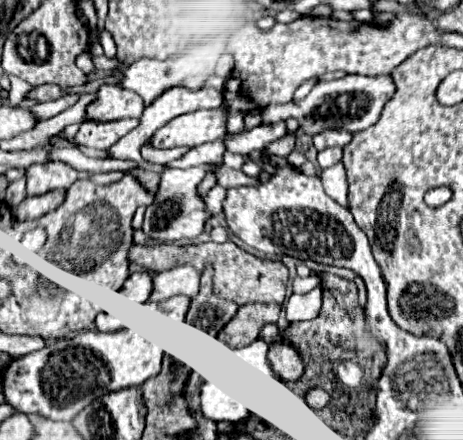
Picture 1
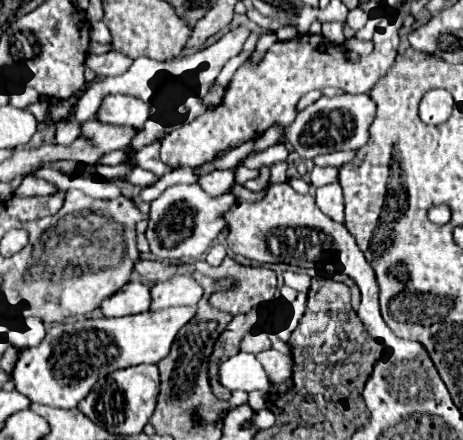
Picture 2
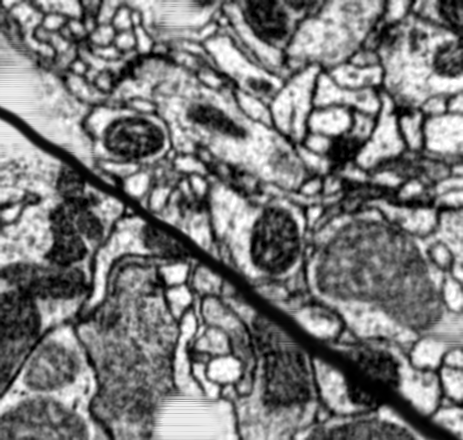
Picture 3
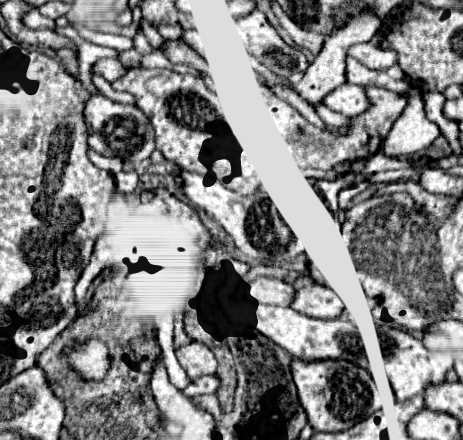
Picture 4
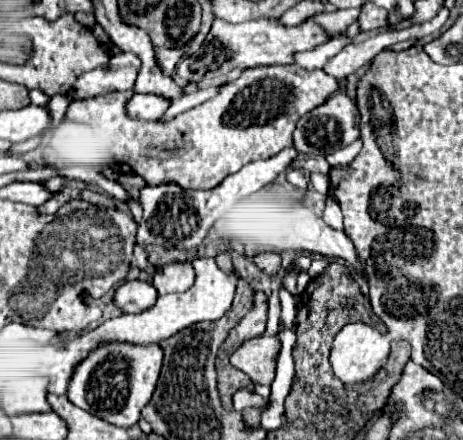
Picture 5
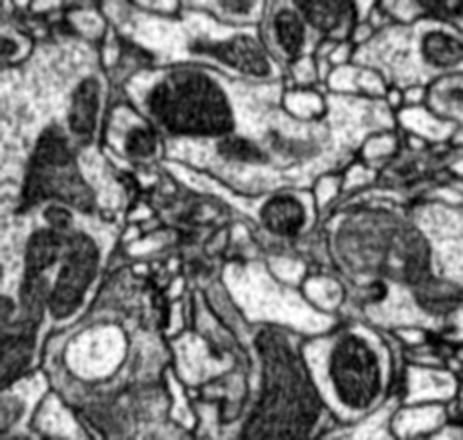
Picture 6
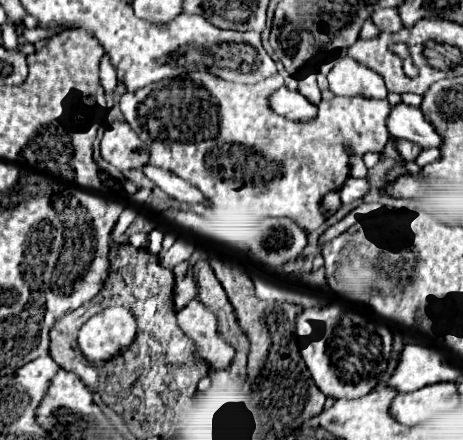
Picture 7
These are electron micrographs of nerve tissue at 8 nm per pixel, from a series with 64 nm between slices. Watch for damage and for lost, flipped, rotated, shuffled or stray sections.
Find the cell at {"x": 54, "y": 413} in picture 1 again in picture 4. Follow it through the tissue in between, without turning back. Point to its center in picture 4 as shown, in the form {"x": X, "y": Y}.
{"x": 404, "y": 362}

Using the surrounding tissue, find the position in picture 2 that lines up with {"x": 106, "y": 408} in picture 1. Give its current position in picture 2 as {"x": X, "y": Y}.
{"x": 114, "y": 392}

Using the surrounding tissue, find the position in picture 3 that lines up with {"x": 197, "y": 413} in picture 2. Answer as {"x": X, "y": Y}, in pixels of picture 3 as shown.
{"x": 266, "y": 409}

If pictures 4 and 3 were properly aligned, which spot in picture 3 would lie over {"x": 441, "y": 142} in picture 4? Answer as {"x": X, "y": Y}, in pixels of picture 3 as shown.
{"x": 405, "y": 158}

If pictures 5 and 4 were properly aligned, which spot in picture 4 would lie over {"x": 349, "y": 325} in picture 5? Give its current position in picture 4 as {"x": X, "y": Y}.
{"x": 96, "y": 331}

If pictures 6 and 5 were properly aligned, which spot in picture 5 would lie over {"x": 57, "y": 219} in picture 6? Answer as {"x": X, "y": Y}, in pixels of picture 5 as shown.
{"x": 409, "y": 216}

